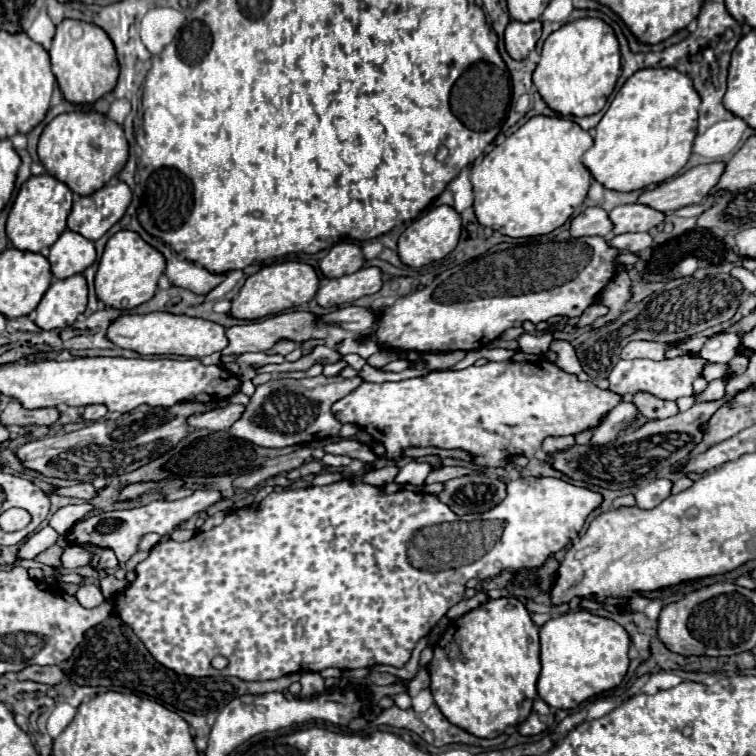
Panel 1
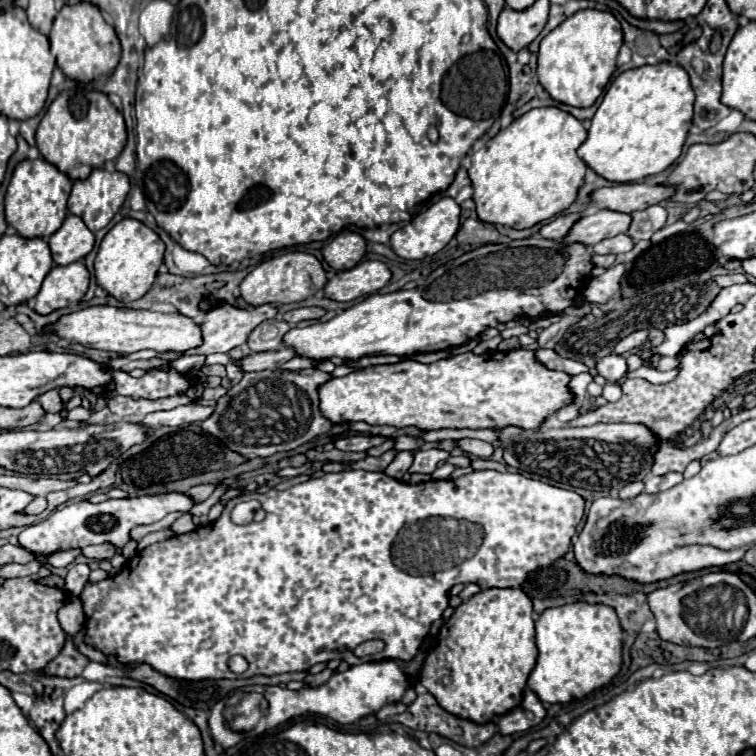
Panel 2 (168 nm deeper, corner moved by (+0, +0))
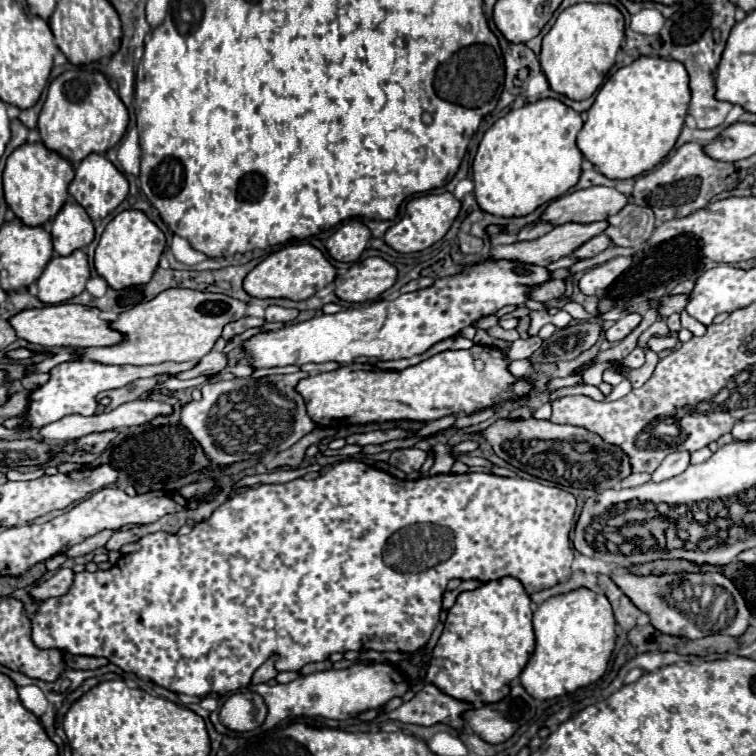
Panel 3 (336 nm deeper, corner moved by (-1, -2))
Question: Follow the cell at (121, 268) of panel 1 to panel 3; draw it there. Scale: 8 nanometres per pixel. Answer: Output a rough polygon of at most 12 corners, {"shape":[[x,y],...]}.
{"shape":[[141,210],[103,230],[95,270],[115,290],[147,284],[165,250]]}

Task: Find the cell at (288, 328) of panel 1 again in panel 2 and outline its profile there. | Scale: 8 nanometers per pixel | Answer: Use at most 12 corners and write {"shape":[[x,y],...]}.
{"shape":[[272,304],[208,308],[204,346],[186,354],[230,352],[250,332],[276,318]]}

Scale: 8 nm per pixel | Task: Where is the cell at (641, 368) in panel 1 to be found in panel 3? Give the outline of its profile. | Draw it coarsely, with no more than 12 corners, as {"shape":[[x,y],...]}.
{"shape":[[529,360],[507,364],[515,378],[529,378],[535,368]]}

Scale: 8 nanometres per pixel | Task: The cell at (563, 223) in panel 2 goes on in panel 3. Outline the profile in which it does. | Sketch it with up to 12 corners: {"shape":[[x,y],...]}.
{"shape":[[553,224],[525,226],[517,240],[535,240],[553,230]]}

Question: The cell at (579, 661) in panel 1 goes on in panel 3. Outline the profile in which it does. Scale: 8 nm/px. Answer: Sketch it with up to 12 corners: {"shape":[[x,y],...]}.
{"shape":[[589,588],[533,612],[535,652],[519,680],[535,700],[605,674],[609,600]]}

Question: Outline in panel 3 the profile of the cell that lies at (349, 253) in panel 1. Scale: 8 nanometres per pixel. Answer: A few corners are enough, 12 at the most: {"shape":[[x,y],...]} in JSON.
{"shape":[[347,220],[325,248],[339,262],[357,262],[371,240],[369,228]]}

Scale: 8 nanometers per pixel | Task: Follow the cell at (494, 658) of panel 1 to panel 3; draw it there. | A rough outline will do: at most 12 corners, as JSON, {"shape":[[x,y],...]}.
{"shape":[[505,576],[461,592],[427,680],[505,698],[535,648],[531,598]]}

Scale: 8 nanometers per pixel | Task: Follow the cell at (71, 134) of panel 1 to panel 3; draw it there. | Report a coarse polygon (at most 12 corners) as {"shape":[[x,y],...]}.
{"shape":[[99,70],[47,90],[43,144],[77,164],[107,152],[129,114]]}

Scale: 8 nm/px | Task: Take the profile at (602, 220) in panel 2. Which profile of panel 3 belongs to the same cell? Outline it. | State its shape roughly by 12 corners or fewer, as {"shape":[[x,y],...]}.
{"shape":[[605,222],[563,224],[537,240],[493,246],[489,258],[547,266]]}

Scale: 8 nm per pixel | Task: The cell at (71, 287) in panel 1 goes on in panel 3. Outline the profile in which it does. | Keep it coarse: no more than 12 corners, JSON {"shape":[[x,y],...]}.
{"shape":[[83,250],[55,256],[37,280],[37,298],[61,304],[85,290]]}

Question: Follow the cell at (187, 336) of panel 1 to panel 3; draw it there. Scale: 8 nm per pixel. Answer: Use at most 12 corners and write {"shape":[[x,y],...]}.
{"shape":[[81,304],[21,310],[17,338],[43,348],[117,344],[99,310]]}

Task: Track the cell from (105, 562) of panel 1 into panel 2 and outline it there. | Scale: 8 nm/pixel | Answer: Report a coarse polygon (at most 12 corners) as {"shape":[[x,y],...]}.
{"shape":[[76,564],[66,576],[64,592],[80,596],[84,590],[90,568],[88,564]]}

